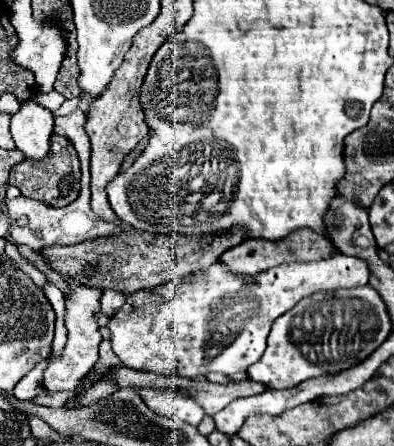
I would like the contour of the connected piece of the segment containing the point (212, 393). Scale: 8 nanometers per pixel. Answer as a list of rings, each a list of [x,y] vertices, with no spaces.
[[[172,378],[172,384],[182,386],[184,390],[190,390],[190,394],[196,398],[198,404],[206,410],[206,414],[214,416],[220,412],[226,404],[230,404],[236,398],[246,398],[246,396],[256,396],[266,392],[266,384],[256,384],[254,380],[244,380],[244,382],[228,382],[228,384],[212,384],[208,380],[188,380],[188,378]]]

